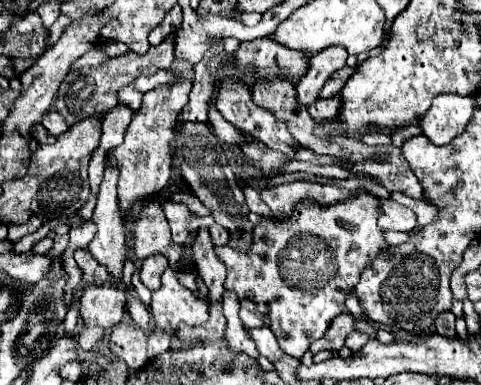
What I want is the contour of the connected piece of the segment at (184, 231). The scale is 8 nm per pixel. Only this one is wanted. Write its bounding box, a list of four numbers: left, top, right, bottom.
[162,202,194,244]

